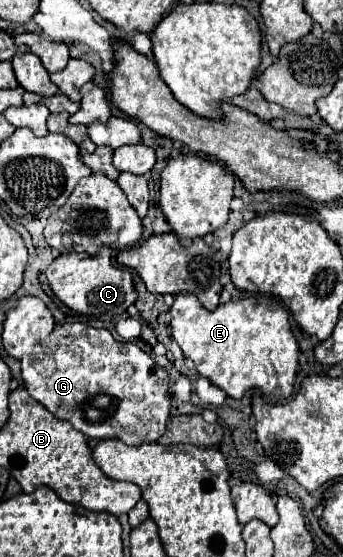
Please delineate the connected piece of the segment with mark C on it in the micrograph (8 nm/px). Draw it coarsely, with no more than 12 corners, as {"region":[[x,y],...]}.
{"region":[[111,249],[59,255],[45,271],[69,309],[113,319],[137,301]]}

